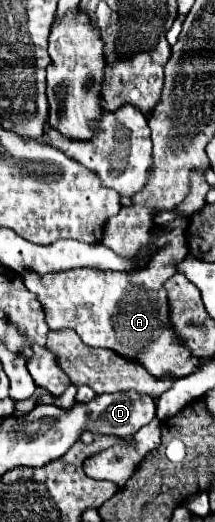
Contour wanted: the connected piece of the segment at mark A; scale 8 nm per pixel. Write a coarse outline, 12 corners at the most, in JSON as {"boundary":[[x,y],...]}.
{"boundary":[[184,235],[142,271],[24,273],[50,330],[184,377],[164,281]]}

